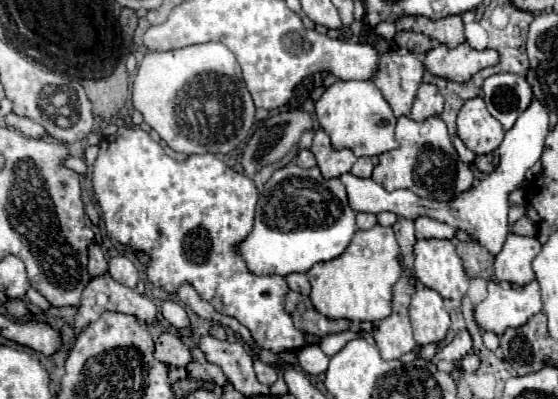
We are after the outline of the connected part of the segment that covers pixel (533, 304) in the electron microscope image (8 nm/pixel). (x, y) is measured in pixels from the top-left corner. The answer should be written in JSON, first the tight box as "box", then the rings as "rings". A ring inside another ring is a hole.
{"box":[474,280,542,334],"rings":[[[496,280],[488,282],[488,296],[474,308],[474,318],[482,330],[490,330],[496,334],[502,334],[506,328],[518,328],[526,324],[526,320],[542,310],[542,298],[540,298],[540,286],[536,280],[532,280],[526,286],[510,286]]]}

